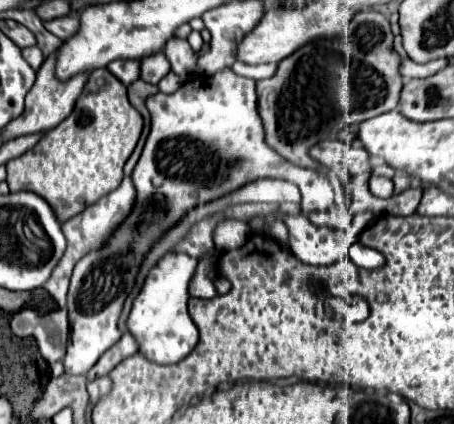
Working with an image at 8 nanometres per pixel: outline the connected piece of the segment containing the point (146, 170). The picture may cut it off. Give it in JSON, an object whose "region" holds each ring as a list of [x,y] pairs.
{"region":[[[223,69],[215,73],[213,77],[201,77],[191,83],[185,83],[173,95],[157,93],[149,97],[147,109],[151,111],[151,133],[143,147],[141,159],[135,165],[133,175],[131,175],[135,191],[137,191],[133,209],[125,217],[125,221],[117,225],[115,231],[107,237],[105,247],[101,245],[99,249],[89,251],[73,269],[69,299],[67,299],[71,345],[67,345],[67,355],[63,359],[65,373],[71,373],[71,375],[85,375],[97,363],[97,359],[121,339],[123,333],[119,331],[119,317],[123,311],[123,303],[127,295],[131,293],[131,289],[135,287],[139,269],[147,253],[191,209],[195,209],[197,205],[215,201],[223,195],[229,195],[257,179],[285,179],[285,181],[295,183],[303,193],[303,205],[301,205],[303,213],[323,211],[329,207],[329,197],[335,197],[337,179],[331,177],[327,169],[297,167],[285,161],[271,147],[267,147],[263,139],[263,125],[257,115],[257,91],[255,91],[253,79],[245,79],[245,77],[235,75],[231,69]]]}

